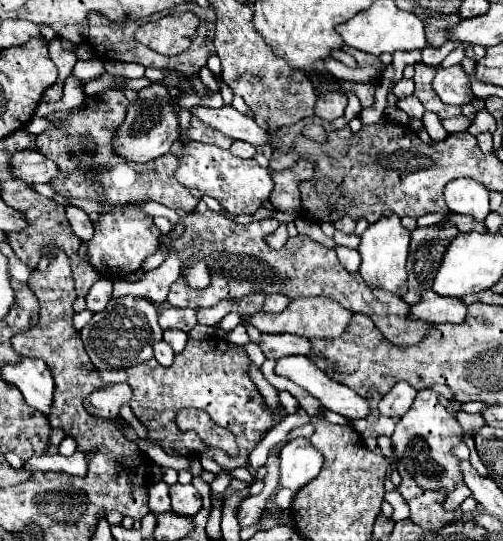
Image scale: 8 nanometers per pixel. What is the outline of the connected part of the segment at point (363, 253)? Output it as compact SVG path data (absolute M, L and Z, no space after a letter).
M392 213L392 215L378 219L376 223L368 225L368 229L362 233L362 239L358 245L358 253L362 257L362 263L360 263L362 279L374 287L382 287L386 291L402 295L404 283L406 283L408 245L410 245L410 231L406 227L402 227L398 215Z

